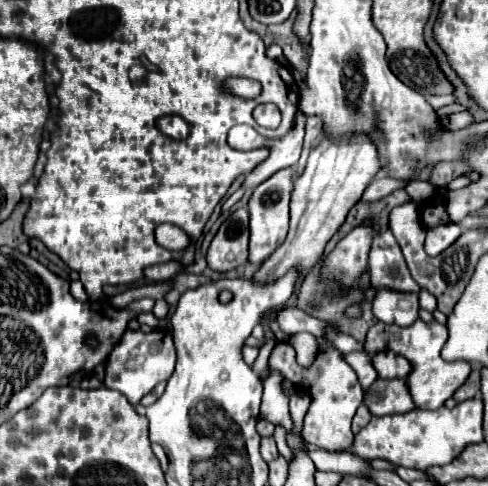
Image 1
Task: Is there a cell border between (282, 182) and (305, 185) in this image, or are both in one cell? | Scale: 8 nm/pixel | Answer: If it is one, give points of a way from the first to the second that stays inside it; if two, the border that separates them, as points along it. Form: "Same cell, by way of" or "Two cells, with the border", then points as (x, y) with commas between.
Two cells, with the border (266, 260), (282, 245), (287, 237), (289, 231), (289, 202), (293, 182), (296, 177)

